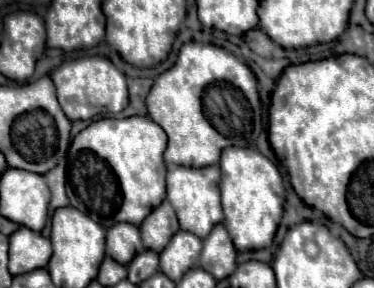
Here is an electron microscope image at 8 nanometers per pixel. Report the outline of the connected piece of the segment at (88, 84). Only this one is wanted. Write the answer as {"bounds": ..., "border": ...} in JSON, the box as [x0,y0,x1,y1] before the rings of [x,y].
{"bounds":[51,57,129,121],"border":[[[79,57],[65,61],[51,71],[51,79],[57,87],[59,105],[71,121],[87,121],[105,113],[121,113],[129,103],[125,75],[107,57]]]}

